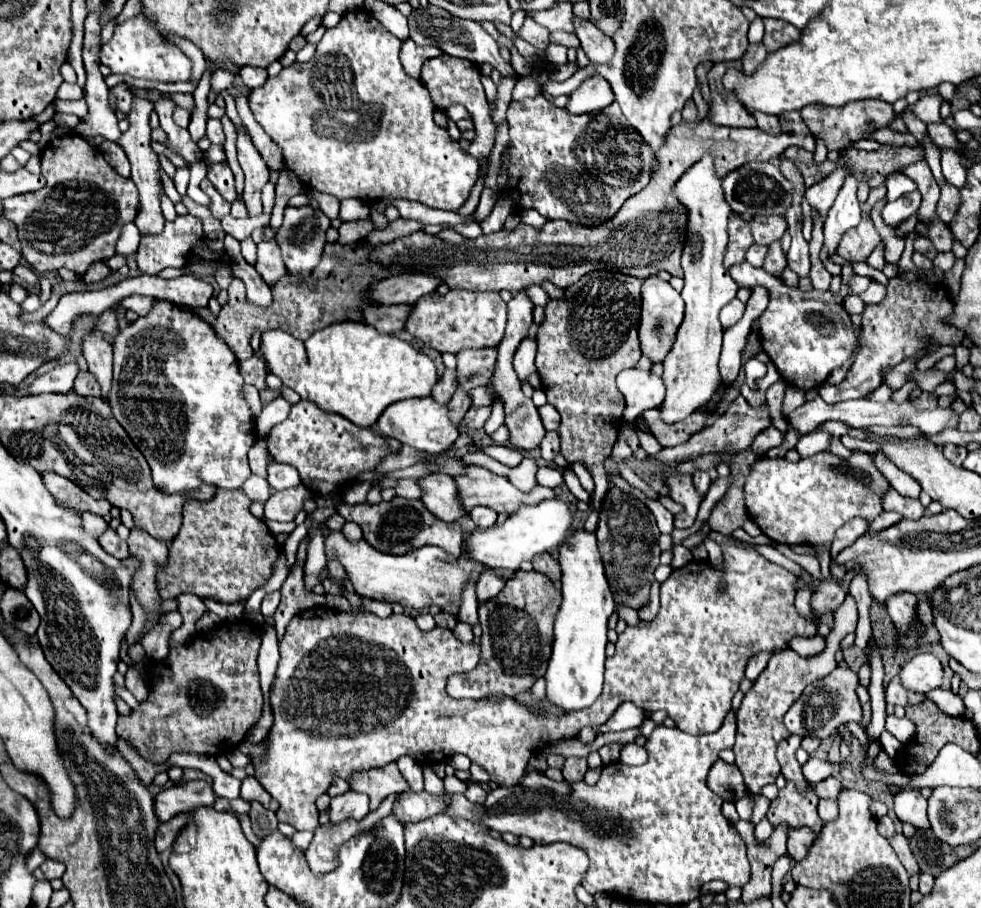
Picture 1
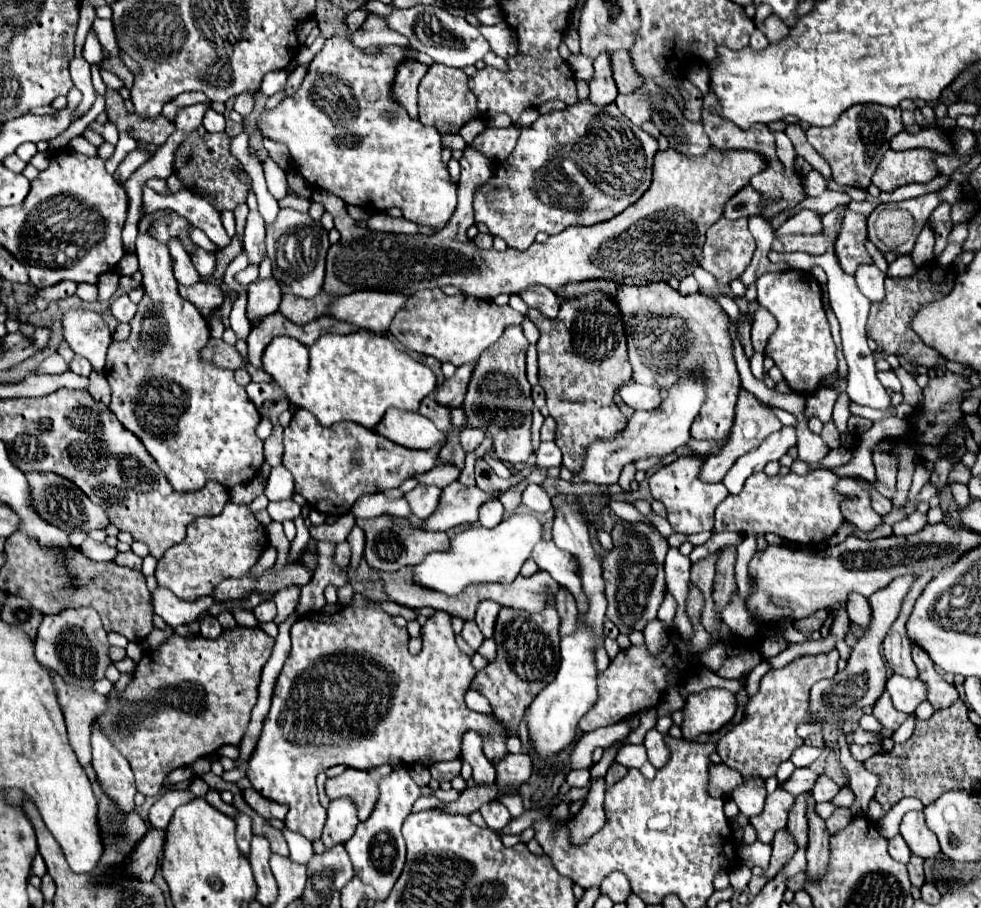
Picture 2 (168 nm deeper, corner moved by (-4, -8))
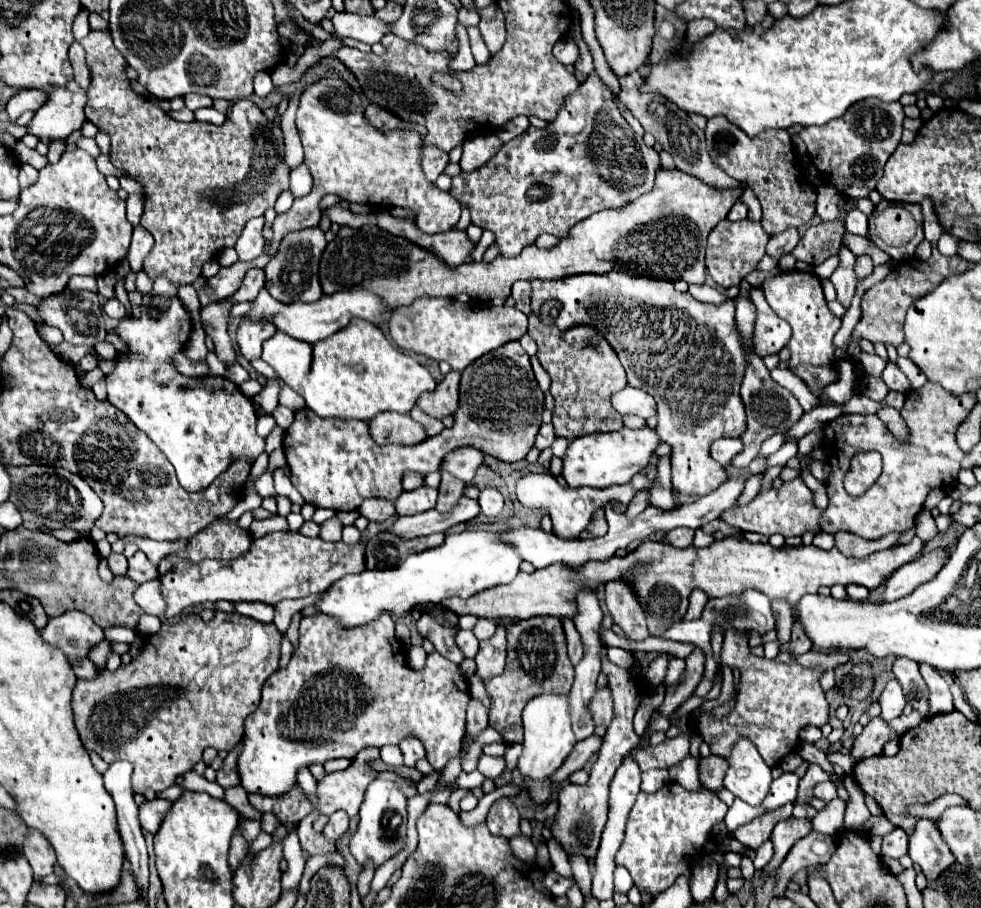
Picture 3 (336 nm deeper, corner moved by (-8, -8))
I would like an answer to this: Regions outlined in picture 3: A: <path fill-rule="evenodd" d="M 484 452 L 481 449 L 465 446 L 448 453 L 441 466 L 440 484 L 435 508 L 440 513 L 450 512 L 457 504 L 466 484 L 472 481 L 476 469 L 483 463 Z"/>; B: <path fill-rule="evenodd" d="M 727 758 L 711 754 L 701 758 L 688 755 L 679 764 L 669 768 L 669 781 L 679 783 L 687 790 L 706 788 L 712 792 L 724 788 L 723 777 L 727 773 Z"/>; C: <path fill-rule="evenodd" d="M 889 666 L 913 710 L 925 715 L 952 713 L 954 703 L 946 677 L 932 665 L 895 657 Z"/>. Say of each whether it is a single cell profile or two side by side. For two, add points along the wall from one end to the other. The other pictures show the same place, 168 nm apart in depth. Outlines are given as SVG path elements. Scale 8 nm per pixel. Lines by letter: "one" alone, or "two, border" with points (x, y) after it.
A: two, border (441, 469), (444, 468), (449, 471), (465, 484)
B: two, border (701, 758), (698, 761), (698, 779), (701, 786)
C: two, border (919, 664), (919, 673), (928, 690), (928, 714)

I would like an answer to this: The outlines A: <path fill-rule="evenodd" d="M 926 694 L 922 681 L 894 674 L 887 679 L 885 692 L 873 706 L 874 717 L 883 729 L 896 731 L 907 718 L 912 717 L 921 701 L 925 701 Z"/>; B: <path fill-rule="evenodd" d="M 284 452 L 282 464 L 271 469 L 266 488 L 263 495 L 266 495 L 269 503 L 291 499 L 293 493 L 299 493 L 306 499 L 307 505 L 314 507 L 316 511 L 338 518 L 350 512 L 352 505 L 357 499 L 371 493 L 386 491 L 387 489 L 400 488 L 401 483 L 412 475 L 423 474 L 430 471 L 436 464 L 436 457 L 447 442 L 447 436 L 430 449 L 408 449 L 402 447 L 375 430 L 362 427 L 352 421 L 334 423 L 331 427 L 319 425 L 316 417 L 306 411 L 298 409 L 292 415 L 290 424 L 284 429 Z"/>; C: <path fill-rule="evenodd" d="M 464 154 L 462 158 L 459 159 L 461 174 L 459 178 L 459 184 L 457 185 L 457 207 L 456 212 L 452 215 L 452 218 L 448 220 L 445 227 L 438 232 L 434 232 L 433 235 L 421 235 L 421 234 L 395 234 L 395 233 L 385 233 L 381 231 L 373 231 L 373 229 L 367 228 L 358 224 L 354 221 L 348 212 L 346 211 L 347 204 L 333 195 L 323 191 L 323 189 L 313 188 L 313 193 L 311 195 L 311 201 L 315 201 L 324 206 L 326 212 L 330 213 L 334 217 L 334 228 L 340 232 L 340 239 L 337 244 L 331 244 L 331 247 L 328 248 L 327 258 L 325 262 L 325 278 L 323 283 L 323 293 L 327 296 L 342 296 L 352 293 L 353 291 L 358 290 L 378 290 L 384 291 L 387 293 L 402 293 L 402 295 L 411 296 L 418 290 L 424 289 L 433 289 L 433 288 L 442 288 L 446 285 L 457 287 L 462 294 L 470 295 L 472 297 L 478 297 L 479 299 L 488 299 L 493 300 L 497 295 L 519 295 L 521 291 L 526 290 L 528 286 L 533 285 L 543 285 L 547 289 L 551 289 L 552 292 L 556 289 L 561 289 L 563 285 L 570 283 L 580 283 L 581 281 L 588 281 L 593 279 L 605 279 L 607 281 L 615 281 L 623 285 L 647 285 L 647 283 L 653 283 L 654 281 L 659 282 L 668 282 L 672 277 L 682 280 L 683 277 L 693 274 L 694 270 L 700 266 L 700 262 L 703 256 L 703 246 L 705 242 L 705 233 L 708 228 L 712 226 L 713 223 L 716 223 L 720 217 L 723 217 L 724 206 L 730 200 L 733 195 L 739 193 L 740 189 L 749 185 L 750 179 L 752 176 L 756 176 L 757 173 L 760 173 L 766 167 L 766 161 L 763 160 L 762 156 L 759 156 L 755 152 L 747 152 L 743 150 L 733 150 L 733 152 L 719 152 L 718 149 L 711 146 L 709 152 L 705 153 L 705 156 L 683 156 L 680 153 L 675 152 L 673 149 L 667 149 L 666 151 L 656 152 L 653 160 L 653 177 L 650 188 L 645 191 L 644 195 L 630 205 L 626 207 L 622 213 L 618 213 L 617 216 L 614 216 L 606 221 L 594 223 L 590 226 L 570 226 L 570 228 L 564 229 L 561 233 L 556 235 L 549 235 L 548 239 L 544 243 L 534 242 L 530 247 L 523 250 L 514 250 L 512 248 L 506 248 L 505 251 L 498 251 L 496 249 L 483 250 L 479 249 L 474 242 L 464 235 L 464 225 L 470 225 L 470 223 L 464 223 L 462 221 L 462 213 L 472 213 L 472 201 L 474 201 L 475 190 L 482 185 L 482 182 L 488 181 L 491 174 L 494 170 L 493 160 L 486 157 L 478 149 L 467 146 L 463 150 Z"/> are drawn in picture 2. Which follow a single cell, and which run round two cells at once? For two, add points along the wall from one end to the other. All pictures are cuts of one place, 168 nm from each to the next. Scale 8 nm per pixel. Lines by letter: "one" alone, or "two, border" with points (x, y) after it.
A: two, border (885, 692), (889, 694), (891, 703), (898, 711), (911, 715)
B: two, border (283, 463), (283, 466), (293, 478), (293, 489), (295, 491)
C: one

